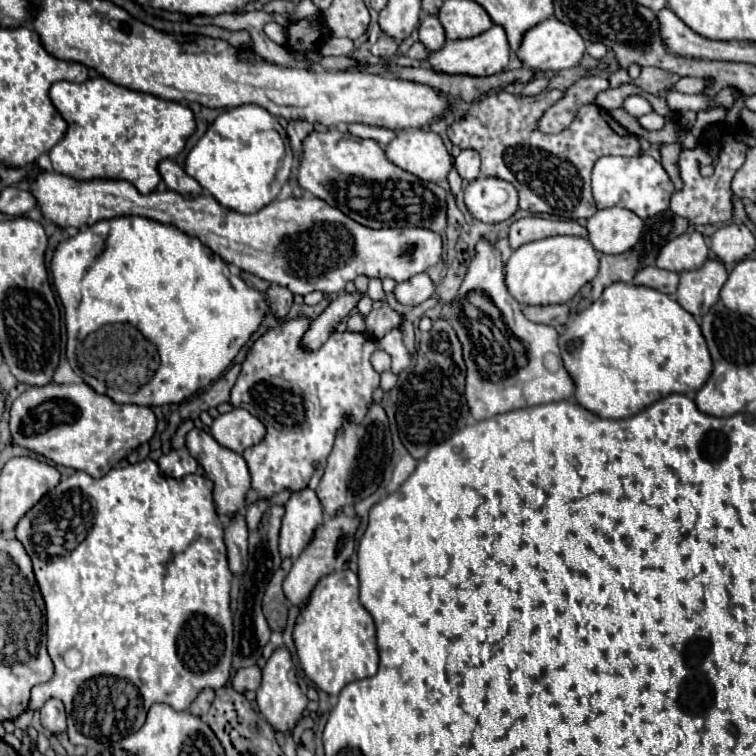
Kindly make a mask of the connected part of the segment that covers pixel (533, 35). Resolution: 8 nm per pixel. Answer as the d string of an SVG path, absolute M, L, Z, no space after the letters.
M547 18L523 34L521 46L517 50L517 58L523 62L523 66L529 66L533 70L559 72L577 66L581 62L583 52L585 52L585 42L579 36L579 32L573 30L573 26L565 26L557 18Z

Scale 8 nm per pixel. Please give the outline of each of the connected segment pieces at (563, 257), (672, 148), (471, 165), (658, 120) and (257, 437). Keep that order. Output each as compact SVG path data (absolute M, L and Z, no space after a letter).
M549 236L519 246L505 264L505 284L511 296L527 304L567 304L573 296L597 276L599 254L583 236Z
M661 144L659 146L659 154L661 154L661 166L665 168L665 172L669 174L675 190L679 192L683 188L683 182L679 178L679 170L677 170L677 154L679 154L679 144Z
M461 150L461 154L455 158L455 168L463 180L475 180L479 172L481 156L475 150Z
M649 112L649 114L645 114L645 116L641 118L641 126L643 126L645 130L661 130L663 124L665 124L665 118L659 116L657 112Z
M233 408L231 412L217 416L209 432L221 446L241 454L245 446L249 448L261 442L261 438L265 436L265 426L247 410Z

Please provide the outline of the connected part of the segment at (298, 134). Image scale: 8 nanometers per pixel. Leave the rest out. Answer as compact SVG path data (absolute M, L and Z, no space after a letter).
M289 120L285 132L287 132L289 144L291 144L297 158L301 154L301 138L305 138L305 134L309 134L311 130L313 130L313 124L307 120Z

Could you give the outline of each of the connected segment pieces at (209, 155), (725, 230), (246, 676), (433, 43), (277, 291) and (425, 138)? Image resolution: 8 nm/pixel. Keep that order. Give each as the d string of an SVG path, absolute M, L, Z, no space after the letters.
M247 104L221 112L193 146L185 160L185 172L193 176L221 206L249 214L265 208L279 194L275 174L285 156L281 126L265 108Z
M727 224L711 236L711 252L721 262L739 262L755 248L755 236L745 224Z
M249 666L249 668L241 668L235 672L233 676L233 688L237 692L245 692L245 690L257 690L261 686L261 668L259 666Z
M423 16L419 24L419 40L427 50L439 50L445 44L445 32L437 16Z
M271 284L271 288L267 290L267 296L273 302L273 306L269 308L271 314L275 314L277 318L281 318L281 316L285 316L289 312L289 308L293 304L291 290L287 290L283 286L277 286L277 284Z
M409 130L385 148L387 160L425 182L441 182L453 168L443 140L431 130Z

